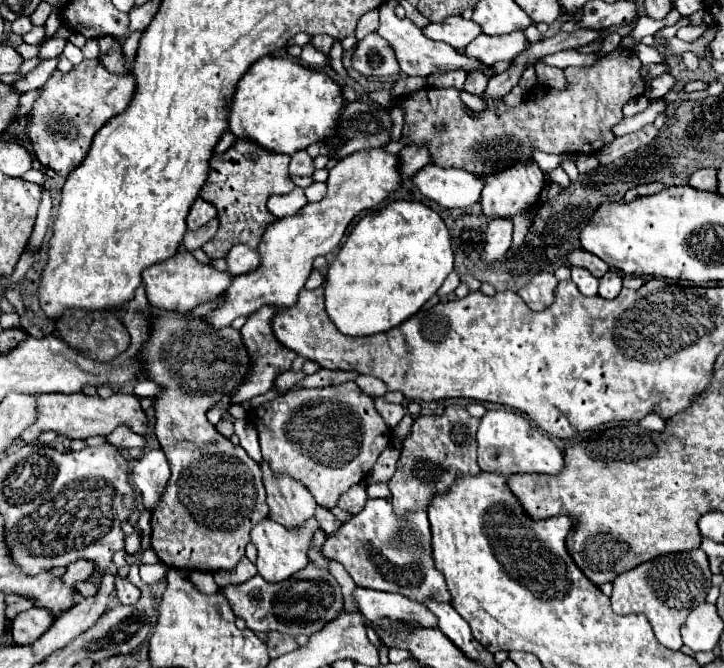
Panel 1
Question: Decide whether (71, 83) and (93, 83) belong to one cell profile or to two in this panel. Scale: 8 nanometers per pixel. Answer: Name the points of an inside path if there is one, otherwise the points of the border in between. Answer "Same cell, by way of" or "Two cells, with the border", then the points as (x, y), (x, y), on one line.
Same cell, by way of (70, 90)

